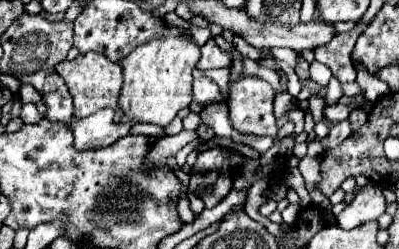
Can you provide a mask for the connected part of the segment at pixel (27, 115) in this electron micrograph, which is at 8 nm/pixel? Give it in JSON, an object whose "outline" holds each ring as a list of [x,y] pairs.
{"outline":[[[25,103],[25,105],[21,105],[21,115],[19,115],[25,123],[37,123],[39,119],[41,119],[41,115],[39,115],[39,111],[37,111],[37,107],[33,105],[33,103]]]}

